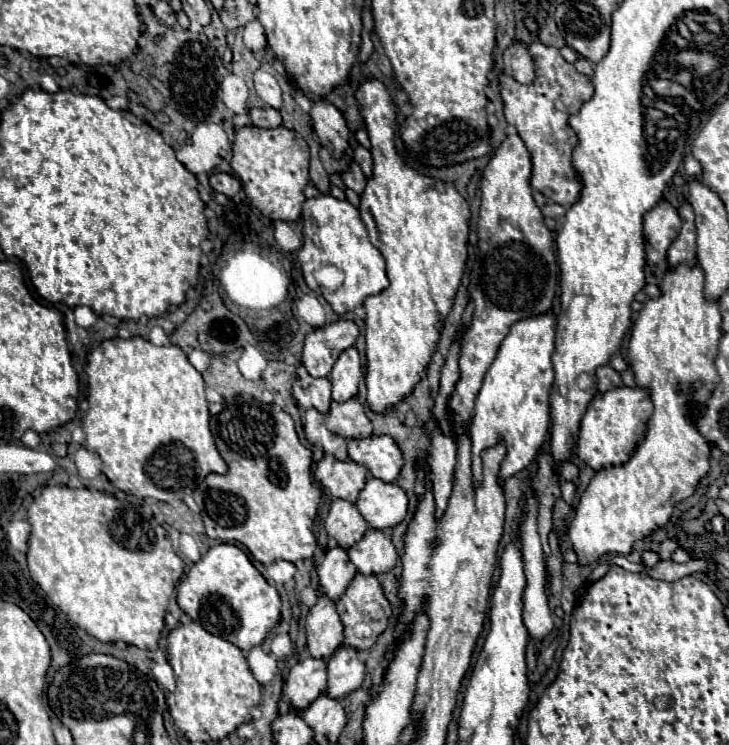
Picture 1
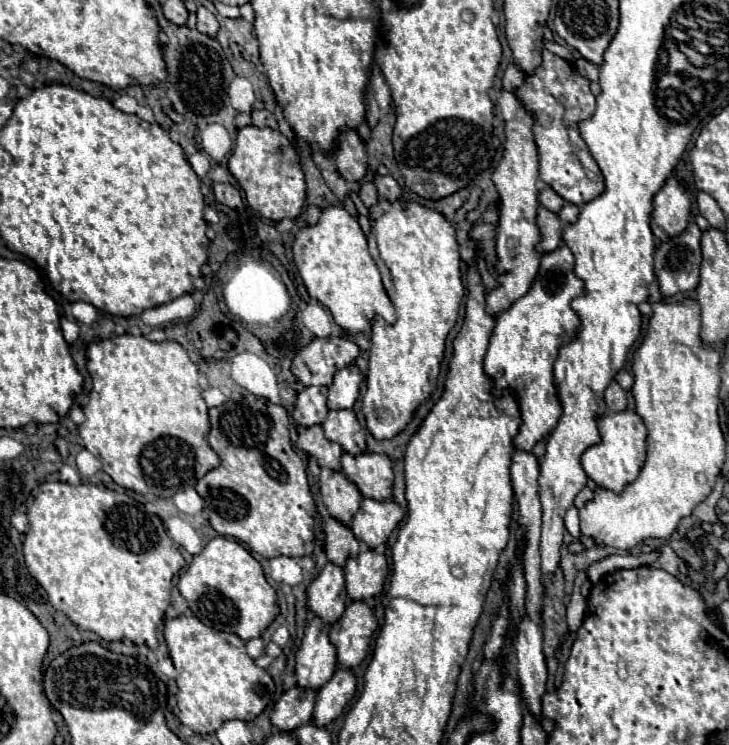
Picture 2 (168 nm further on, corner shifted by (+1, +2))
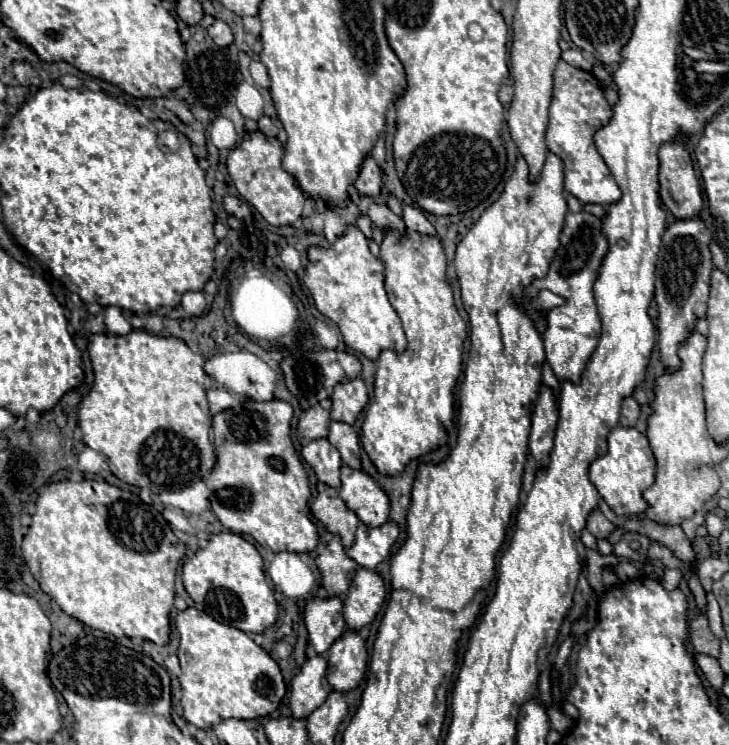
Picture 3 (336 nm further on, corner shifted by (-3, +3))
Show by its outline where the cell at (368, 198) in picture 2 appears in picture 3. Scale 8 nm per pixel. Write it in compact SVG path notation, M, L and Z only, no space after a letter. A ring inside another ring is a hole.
M372 203L370 209L368 209L368 217L370 217L372 223L376 223L380 229L384 229L384 227L394 227L394 229L400 229L400 231L406 229L402 217L398 217L396 213L392 213L386 203Z

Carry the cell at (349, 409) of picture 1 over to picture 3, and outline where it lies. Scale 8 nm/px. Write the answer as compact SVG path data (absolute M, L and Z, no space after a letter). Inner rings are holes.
M332 421L328 441L340 451L342 461L354 469L360 469L360 441L352 425L342 421Z

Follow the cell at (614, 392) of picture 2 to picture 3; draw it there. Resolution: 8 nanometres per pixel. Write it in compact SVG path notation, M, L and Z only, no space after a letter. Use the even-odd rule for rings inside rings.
M624 397L624 401L622 401L622 411L620 411L620 425L624 425L624 427L634 427L638 415L640 415L640 405L638 405L632 397Z

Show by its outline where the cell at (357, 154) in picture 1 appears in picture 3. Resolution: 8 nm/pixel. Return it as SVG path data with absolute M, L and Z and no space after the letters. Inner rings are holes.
M400 201L400 205L402 205L402 219L404 219L404 223L406 223L408 229L412 229L412 231L424 231L428 235L436 235L434 227L430 225L430 221L424 217L424 213L420 209L414 209L412 205L408 205L404 201Z

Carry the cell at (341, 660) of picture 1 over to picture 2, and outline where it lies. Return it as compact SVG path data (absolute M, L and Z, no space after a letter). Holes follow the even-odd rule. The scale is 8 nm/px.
M338 668L336 674L332 676L332 680L318 690L312 720L316 720L316 724L320 724L320 728L324 728L332 720L336 720L342 714L344 706L352 700L354 692L356 692L354 674L346 668Z

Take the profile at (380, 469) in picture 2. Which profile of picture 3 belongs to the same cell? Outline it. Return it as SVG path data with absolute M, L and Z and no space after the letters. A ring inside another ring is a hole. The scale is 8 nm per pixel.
M342 465L340 497L362 523L380 525L388 521L390 497L364 469Z

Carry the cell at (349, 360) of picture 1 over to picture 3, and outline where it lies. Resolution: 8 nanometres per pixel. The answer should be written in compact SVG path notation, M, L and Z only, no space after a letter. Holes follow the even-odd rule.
M360 377L342 381L334 387L332 393L332 419L354 423L366 403L368 403L368 389Z

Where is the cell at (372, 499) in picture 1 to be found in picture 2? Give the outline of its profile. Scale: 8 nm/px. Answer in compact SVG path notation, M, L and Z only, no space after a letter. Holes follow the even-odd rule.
M364 498L360 504L360 510L352 520L350 530L356 536L356 540L366 544L364 548L376 550L386 544L388 536L400 524L402 518L404 518L404 512L394 500L376 502L376 500Z

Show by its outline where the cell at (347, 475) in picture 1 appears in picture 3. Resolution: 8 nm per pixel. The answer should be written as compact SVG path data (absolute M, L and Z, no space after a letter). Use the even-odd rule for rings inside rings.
M322 485L320 493L316 497L316 501L312 503L312 513L314 517L318 517L324 527L330 533L338 533L342 537L344 547L350 547L356 535L356 527L358 527L358 517L352 509L346 507L346 503L340 499L338 489Z

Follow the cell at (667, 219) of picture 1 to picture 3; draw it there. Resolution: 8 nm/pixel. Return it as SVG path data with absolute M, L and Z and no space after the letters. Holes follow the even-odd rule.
M678 137L672 143L664 143L658 151L660 159L660 203L674 219L692 219L702 211L702 195L700 181L696 179L690 153L682 145L684 139Z

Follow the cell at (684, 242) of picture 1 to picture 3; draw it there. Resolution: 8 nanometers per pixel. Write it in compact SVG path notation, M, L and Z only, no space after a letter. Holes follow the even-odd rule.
M678 219L662 235L662 245L656 263L656 293L654 299L658 303L658 331L662 339L658 341L664 363L676 363L676 347L680 339L684 339L684 331L694 327L698 317L706 313L708 289L710 289L710 271L712 271L712 255L708 243L712 233L700 219Z

